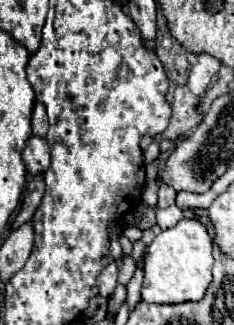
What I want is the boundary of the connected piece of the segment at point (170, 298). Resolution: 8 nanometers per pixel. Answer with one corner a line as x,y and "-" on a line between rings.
192,218
180,220
174,228
162,230
148,246
144,264
142,300
156,304
178,304
186,300
200,300
212,282
212,238
206,228

